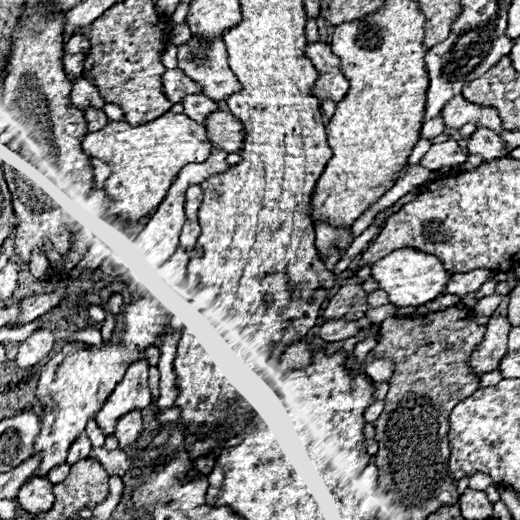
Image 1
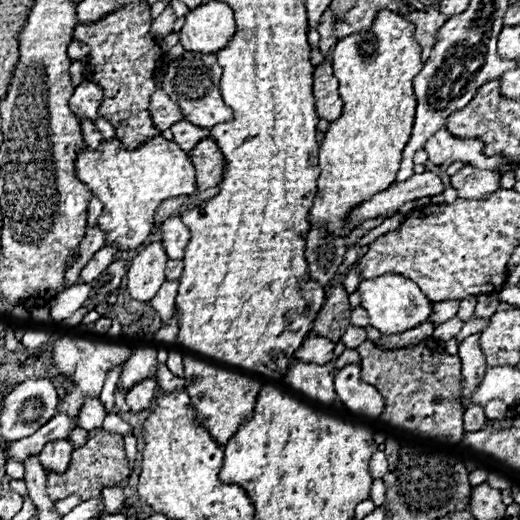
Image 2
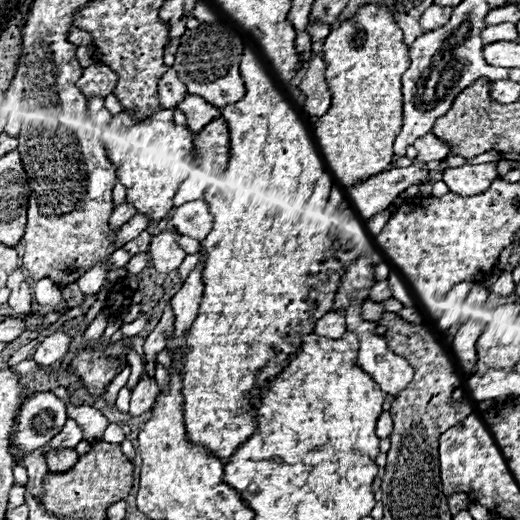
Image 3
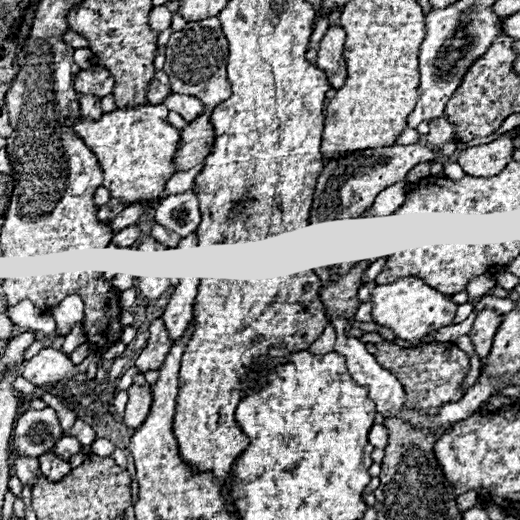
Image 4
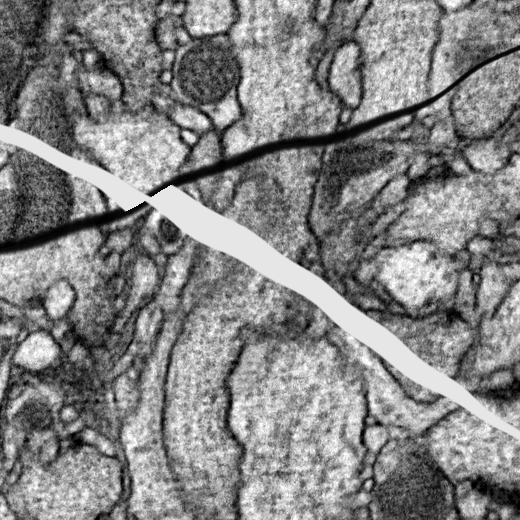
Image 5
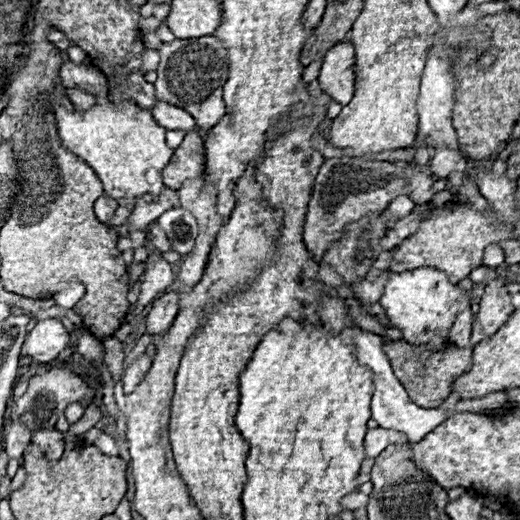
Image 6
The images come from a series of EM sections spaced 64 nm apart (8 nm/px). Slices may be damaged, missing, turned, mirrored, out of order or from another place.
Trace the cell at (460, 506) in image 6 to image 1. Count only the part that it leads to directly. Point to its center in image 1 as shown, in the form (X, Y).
(473, 504)

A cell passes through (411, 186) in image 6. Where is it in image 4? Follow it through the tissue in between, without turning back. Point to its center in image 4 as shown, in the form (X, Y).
(421, 171)

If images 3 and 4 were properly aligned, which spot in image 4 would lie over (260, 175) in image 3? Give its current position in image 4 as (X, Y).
(249, 167)

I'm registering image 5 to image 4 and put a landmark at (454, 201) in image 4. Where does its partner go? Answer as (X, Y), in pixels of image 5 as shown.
(455, 193)

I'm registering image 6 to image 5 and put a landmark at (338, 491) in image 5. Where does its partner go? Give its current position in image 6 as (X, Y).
(339, 491)

